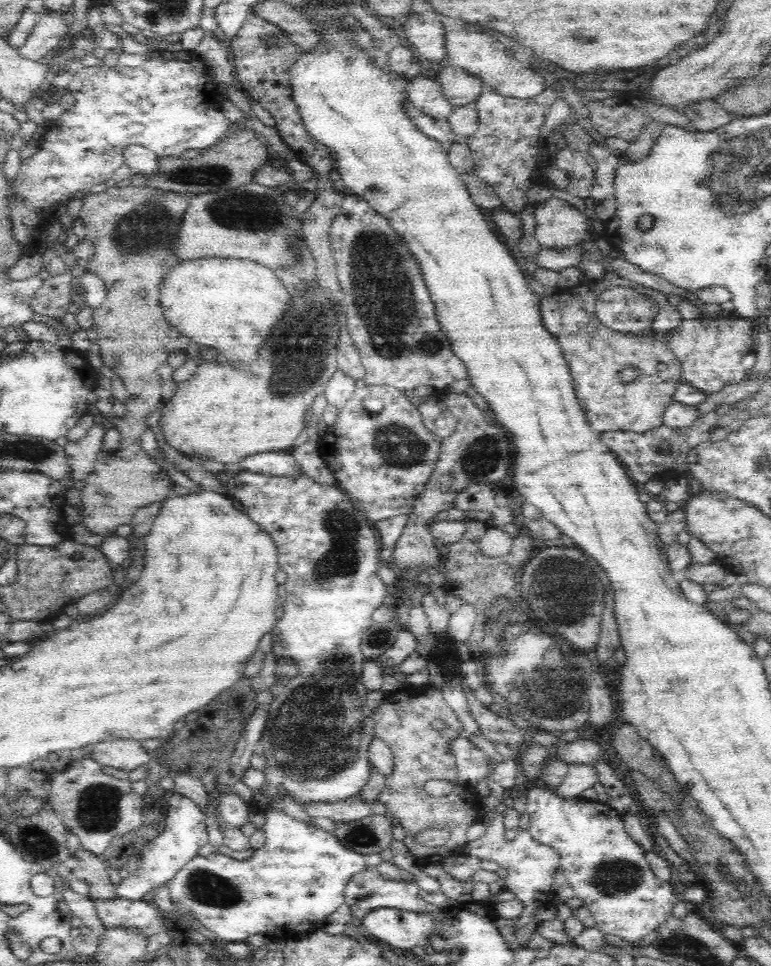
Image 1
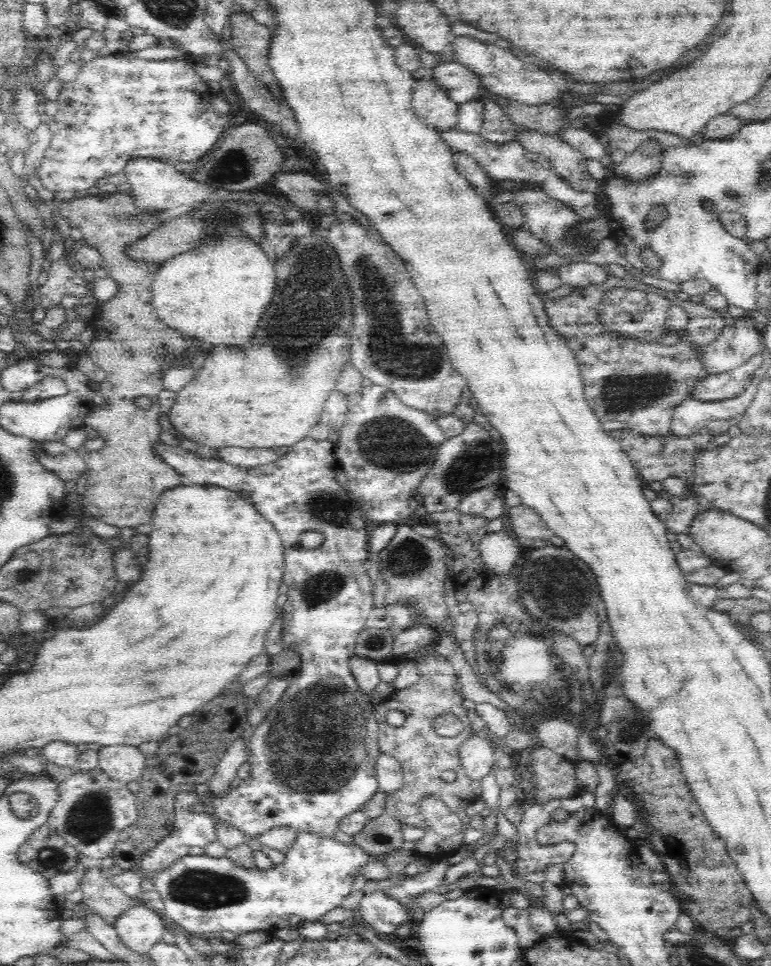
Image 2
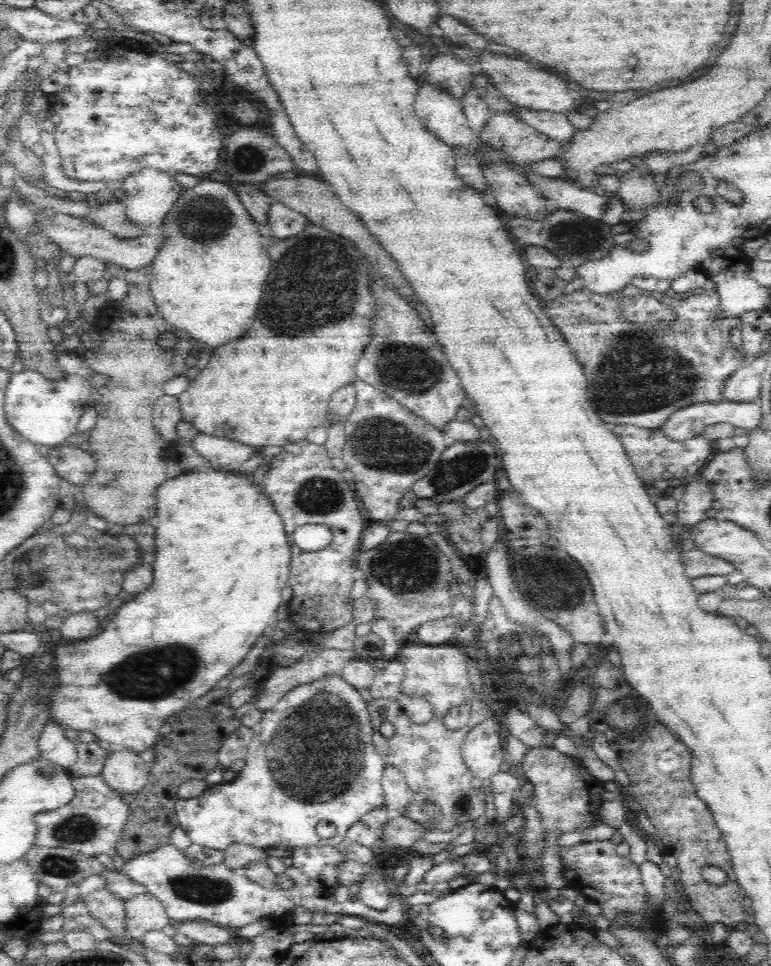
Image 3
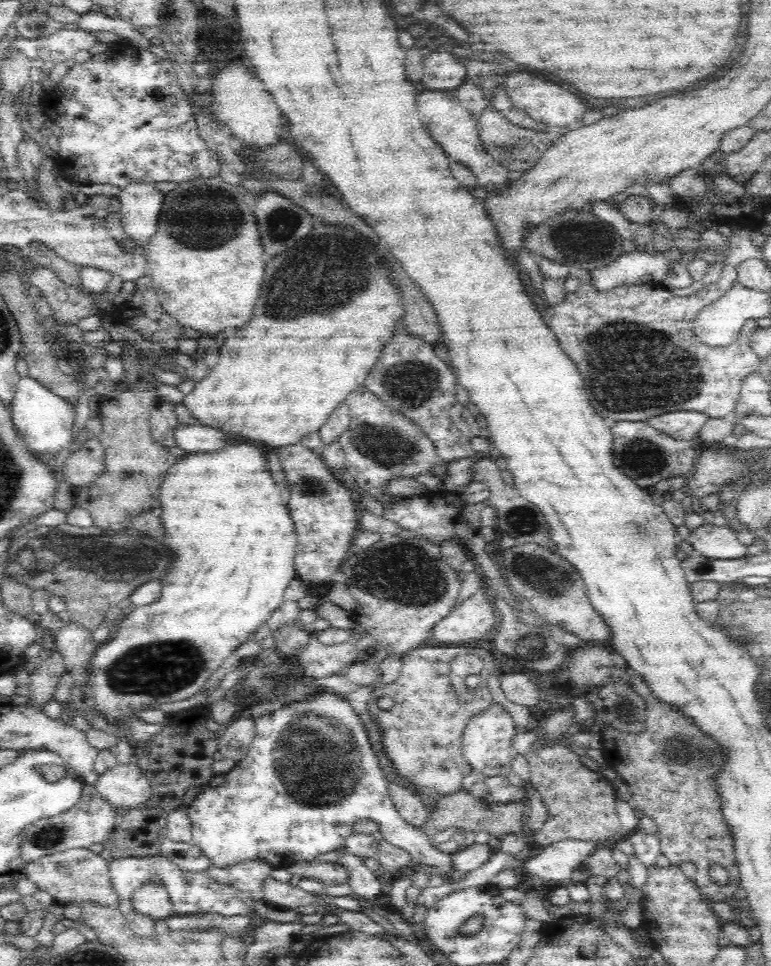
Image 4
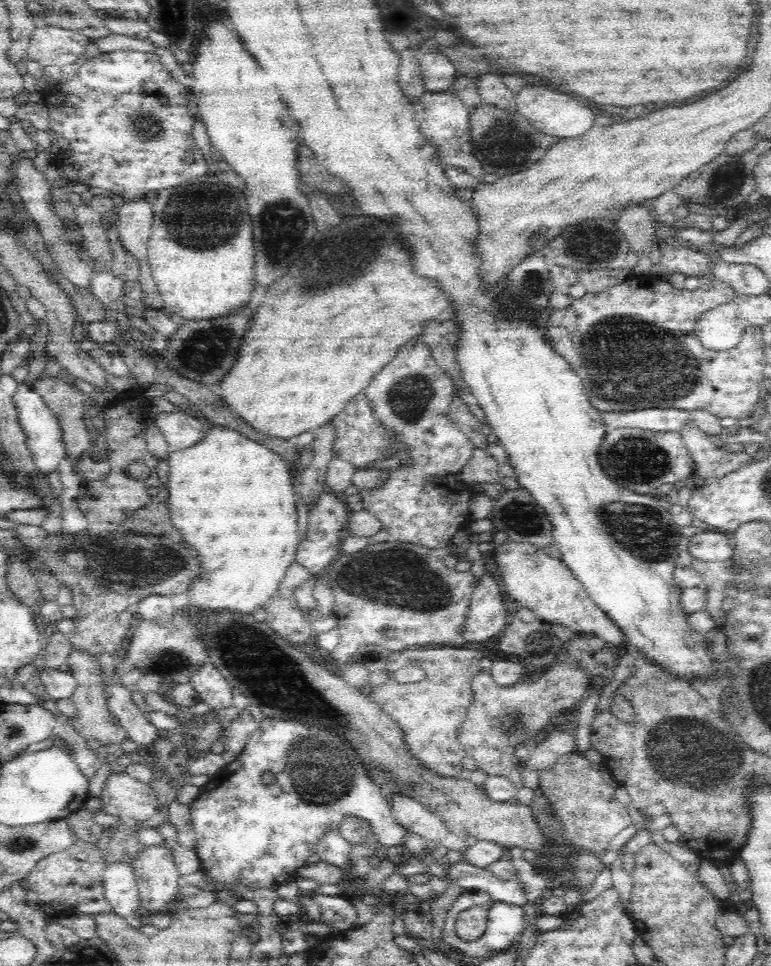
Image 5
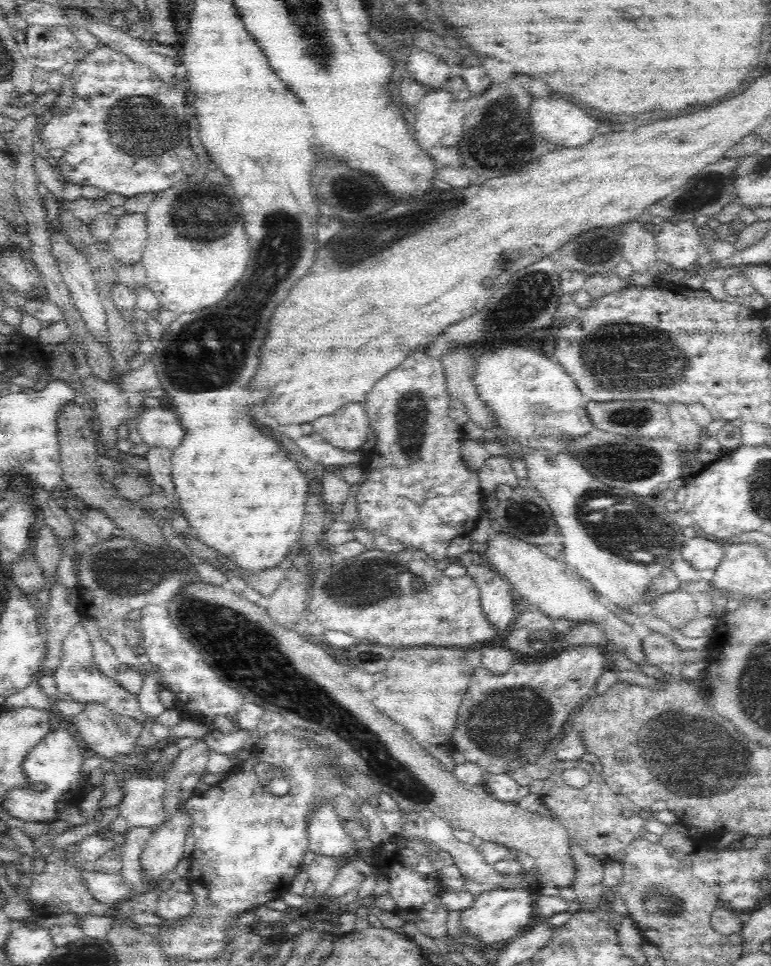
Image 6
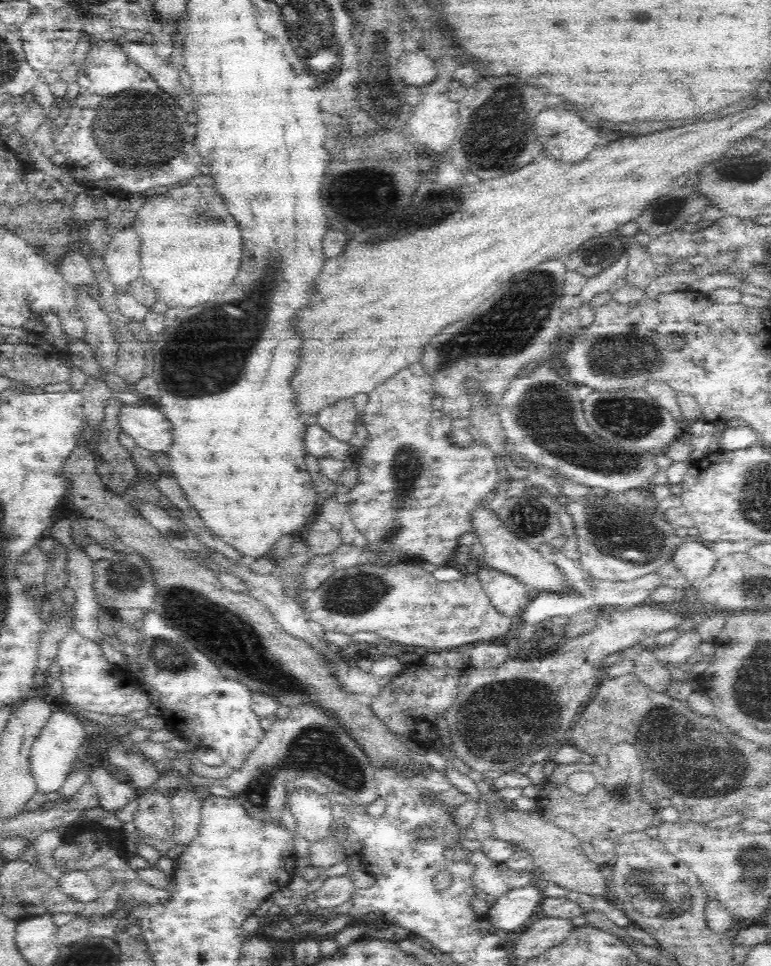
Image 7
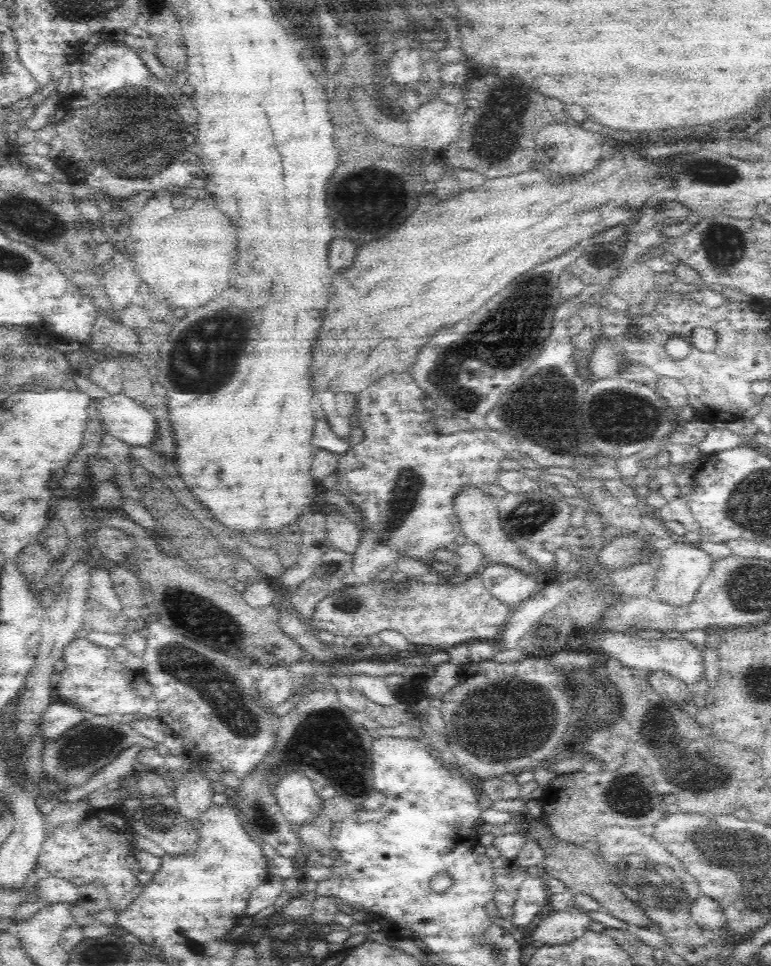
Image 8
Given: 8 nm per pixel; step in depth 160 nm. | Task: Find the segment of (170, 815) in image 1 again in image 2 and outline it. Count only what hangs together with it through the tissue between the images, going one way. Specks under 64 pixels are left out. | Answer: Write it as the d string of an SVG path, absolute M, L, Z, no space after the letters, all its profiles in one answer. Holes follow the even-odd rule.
M309 436L296 442L292 445L290 451L280 456L278 460L274 462L268 462L268 464L258 464L258 466L252 466L252 468L240 468L239 466L232 466L226 464L226 462L215 458L196 457L196 454L182 447L168 445L160 441L157 444L155 450L163 459L166 464L169 464L178 474L181 476L181 482L184 485L188 484L211 484L212 486L221 486L222 488L228 488L228 490L234 490L245 497L250 498L252 504L256 506L262 516L269 520L274 528L278 531L284 547L284 568L283 568L283 583L288 586L287 602L284 606L284 612L282 614L284 621L284 633L282 636L283 649L294 650L302 657L300 666L300 673L298 678L294 682L290 683L288 689L282 695L282 698L276 703L276 706L266 714L264 720L253 729L253 735L250 738L250 742L247 747L250 750L247 752L247 762L249 763L251 770L248 777L242 779L240 784L236 787L232 787L224 796L211 795L208 800L201 800L195 793L184 793L179 791L175 796L173 815L173 831L161 840L158 844L152 847L148 852L145 852L140 859L140 862L136 865L137 871L142 872L144 876L152 876L152 872L172 864L174 860L182 858L182 856L188 855L188 848L190 846L198 846L198 848L204 848L211 842L217 840L217 826L220 823L224 825L230 825L232 828L240 831L244 836L248 838L259 838L266 832L270 832L272 829L286 827L298 836L300 833L310 833L314 835L320 835L324 838L335 838L335 834L339 831L340 821L343 821L345 816L358 812L361 808L376 794L379 790L379 782L377 781L376 774L376 762L378 762L379 752L378 740L378 723L375 716L372 716L372 712L368 712L364 708L364 694L359 691L357 683L353 678L350 671L350 665L348 665L349 659L355 654L354 648L358 639L358 636L366 629L366 620L369 618L370 612L373 609L372 600L372 583L370 583L370 577L368 577L368 571L364 569L365 562L368 560L368 530L366 530L366 518L363 516L357 503L353 502L347 493L346 487L342 487L336 480L336 473L334 471L335 465L335 444L331 441L316 441ZM306 530L319 530L322 534L325 534L325 541L314 550L306 550L300 541L298 536ZM196 803L206 805L204 812L196 812L192 810L192 806Z

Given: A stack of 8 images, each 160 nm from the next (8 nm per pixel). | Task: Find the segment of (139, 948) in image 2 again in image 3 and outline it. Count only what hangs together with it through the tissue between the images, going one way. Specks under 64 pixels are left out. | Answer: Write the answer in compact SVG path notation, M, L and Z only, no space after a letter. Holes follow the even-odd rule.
M151 893L140 894L125 902L127 936L141 940L148 930L162 930L172 924L166 909Z

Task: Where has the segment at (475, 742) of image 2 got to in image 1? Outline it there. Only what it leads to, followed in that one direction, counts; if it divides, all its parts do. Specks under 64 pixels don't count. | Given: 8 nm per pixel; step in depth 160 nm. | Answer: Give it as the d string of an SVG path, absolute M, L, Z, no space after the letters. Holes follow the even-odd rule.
M458 737L451 742L450 749L458 768L457 783L460 785L476 784L484 779L488 771L490 758L467 737Z

